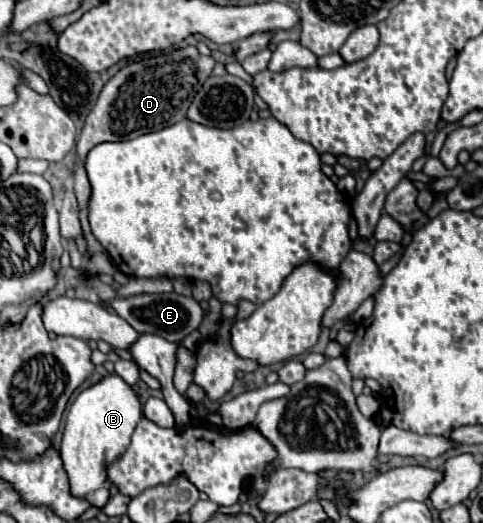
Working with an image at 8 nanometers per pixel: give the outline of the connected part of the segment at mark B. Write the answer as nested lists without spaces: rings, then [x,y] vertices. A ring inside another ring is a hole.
[[[108,374],[100,382],[82,390],[70,406],[66,418],[66,430],[60,444],[64,468],[70,478],[70,490],[74,496],[86,498],[92,506],[106,506],[106,466],[126,450],[136,424],[142,418],[142,404],[138,394],[118,374]]]

